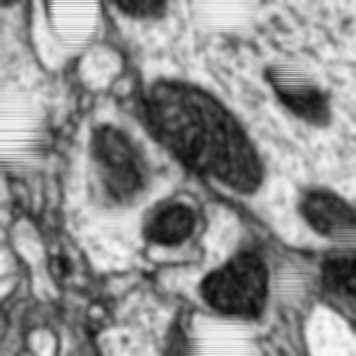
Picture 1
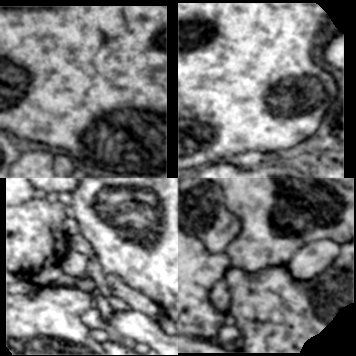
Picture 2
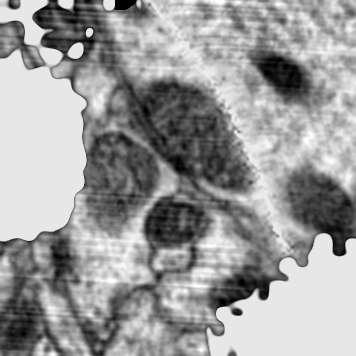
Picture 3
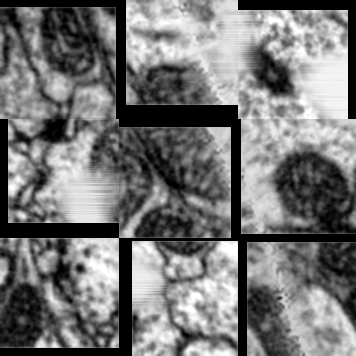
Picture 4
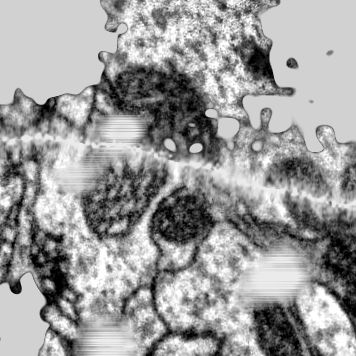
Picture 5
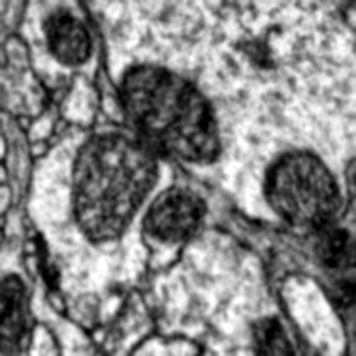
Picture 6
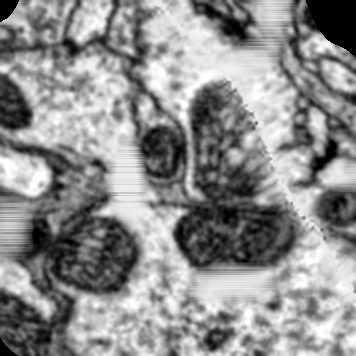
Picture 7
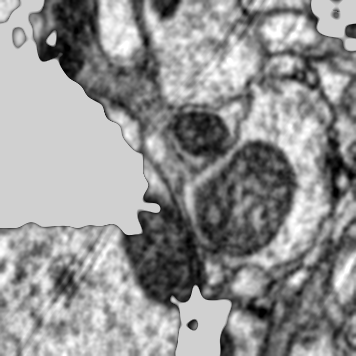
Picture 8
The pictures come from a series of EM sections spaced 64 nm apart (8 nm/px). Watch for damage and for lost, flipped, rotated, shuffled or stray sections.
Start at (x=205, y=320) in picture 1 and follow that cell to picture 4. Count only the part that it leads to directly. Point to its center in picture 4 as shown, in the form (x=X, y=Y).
(x=200, y=355)

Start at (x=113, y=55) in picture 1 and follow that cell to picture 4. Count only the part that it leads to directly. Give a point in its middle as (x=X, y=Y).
(x=91, y=103)

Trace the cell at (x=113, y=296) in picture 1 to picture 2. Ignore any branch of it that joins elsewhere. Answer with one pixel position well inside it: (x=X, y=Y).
(x=222, y=298)

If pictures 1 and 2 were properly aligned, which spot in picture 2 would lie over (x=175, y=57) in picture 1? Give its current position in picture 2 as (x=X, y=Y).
(x=81, y=102)

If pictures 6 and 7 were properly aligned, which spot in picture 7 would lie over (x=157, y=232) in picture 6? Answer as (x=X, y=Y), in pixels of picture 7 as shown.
(x=162, y=133)

